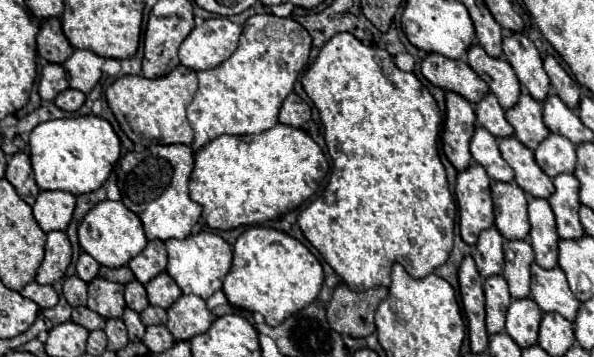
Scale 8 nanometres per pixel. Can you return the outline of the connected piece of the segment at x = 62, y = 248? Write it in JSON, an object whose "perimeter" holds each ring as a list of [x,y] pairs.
{"perimeter":[[[52,231],[46,239],[46,257],[38,269],[36,283],[52,285],[54,281],[62,279],[72,257],[72,247],[64,231]]]}

